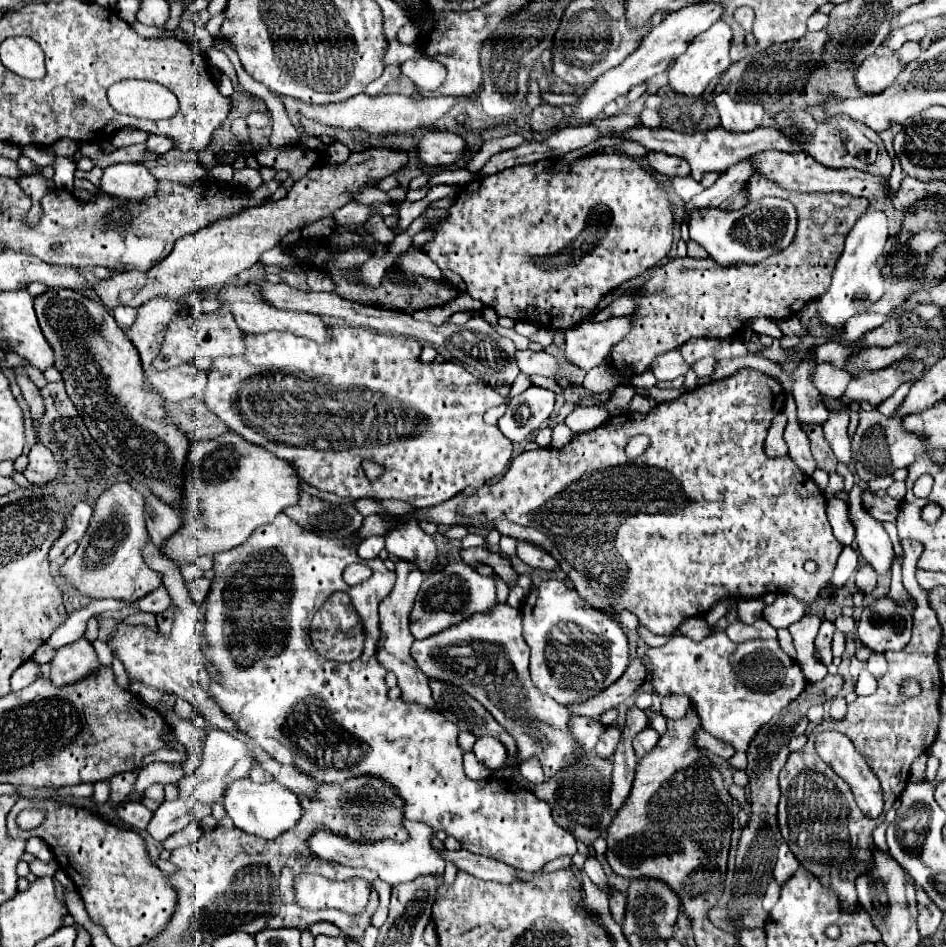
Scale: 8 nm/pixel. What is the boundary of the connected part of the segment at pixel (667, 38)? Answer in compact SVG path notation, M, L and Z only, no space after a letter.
M697 2L697 4L689 4L689 6L679 8L677 12L667 14L667 18L643 38L641 46L633 54L629 54L619 66L601 74L599 80L585 90L579 106L575 106L575 120L583 120L583 122L595 120L607 102L619 96L625 96L633 86L653 78L655 74L665 72L685 52L693 36L705 32L713 22L717 22L723 16L723 12L725 12L725 6L721 2Z

